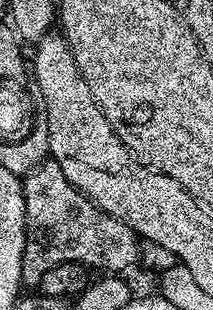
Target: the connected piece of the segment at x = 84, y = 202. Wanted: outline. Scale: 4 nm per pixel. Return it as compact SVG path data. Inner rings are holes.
M51 160L40 162L29 174L23 175L22 181L24 184L24 200L26 202L26 248L22 256L22 283L25 287L39 287L42 276L46 276L46 272L50 272L50 268L54 268L54 264L62 264L63 262L80 262L83 266L87 266L93 271L100 270L96 272L124 272L120 270L128 270L132 265L137 265L140 262L141 239L125 222L110 216L106 212L102 212L81 190L74 188L74 184L70 184L70 180L66 180L66 176L62 176L62 168L58 168L56 162Z

